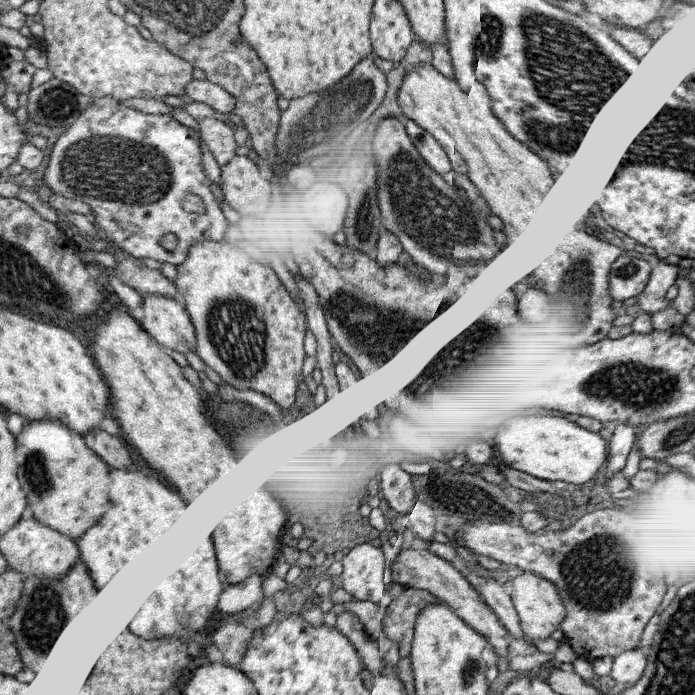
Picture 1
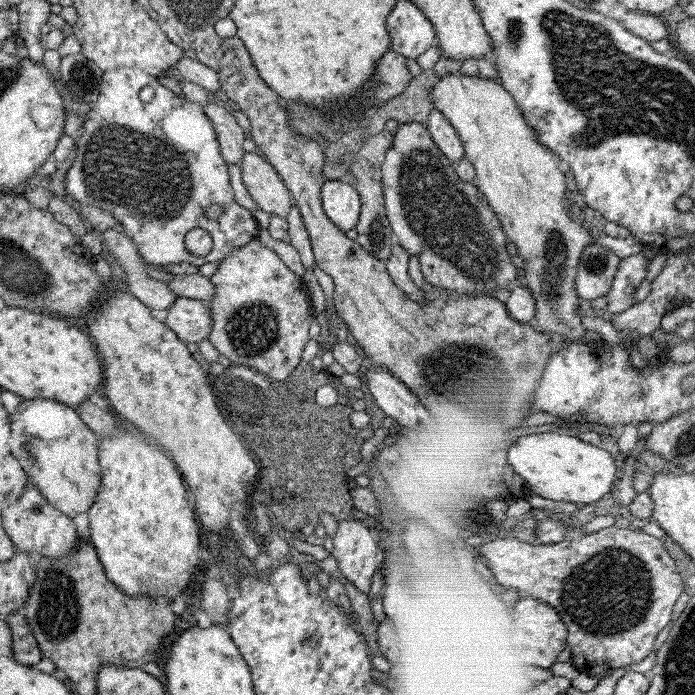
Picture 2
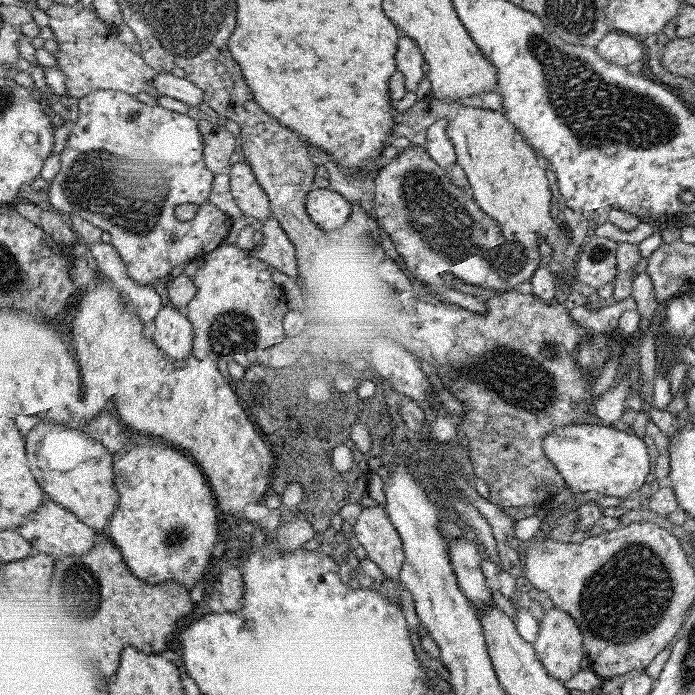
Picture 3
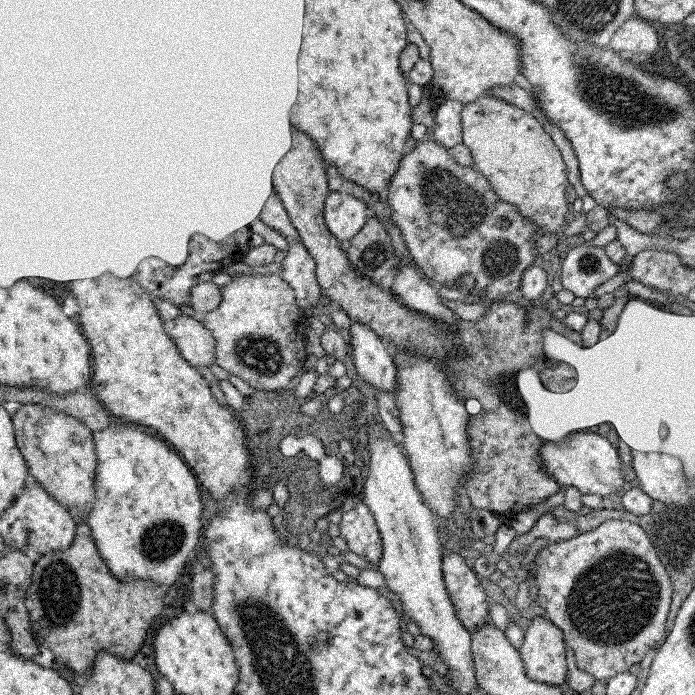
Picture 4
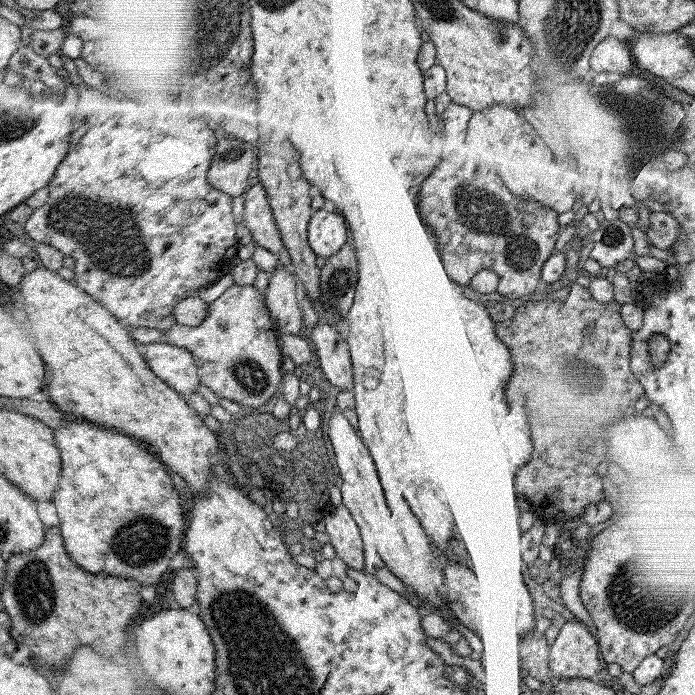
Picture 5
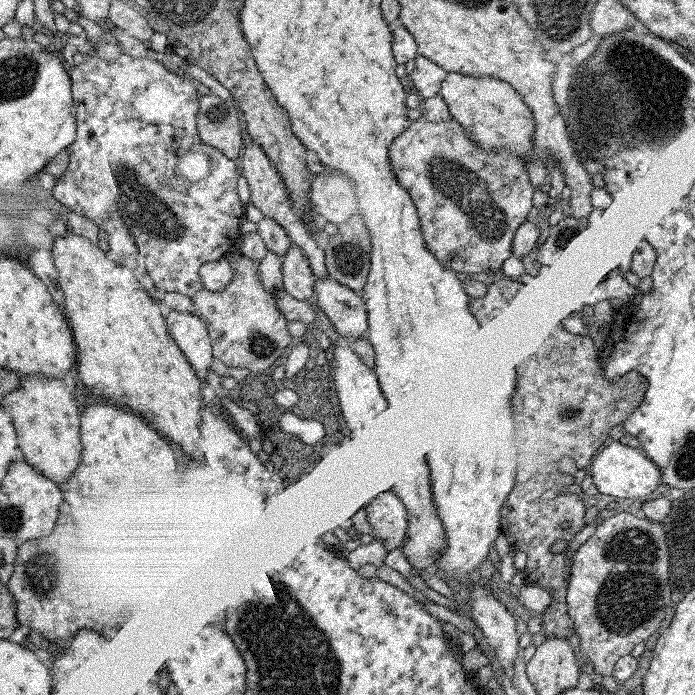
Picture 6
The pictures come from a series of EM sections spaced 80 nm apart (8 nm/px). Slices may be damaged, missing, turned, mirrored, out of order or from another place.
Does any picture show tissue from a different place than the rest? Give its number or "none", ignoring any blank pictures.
none

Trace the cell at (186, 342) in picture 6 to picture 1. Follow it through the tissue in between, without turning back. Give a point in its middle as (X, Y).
(169, 323)

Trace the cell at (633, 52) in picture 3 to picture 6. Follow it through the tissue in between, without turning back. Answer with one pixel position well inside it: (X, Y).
(609, 16)

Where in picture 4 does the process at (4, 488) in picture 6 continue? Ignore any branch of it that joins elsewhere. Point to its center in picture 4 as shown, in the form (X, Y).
(39, 524)

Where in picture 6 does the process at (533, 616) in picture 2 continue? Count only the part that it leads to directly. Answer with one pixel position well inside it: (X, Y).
(552, 668)

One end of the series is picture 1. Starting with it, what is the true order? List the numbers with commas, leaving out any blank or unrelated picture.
1, 2, 3, 4, 5, 6

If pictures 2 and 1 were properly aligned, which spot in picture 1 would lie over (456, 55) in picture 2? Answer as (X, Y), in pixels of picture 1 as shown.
(428, 61)

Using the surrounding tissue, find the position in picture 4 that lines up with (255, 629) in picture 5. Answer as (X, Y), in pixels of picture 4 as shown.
(267, 619)

